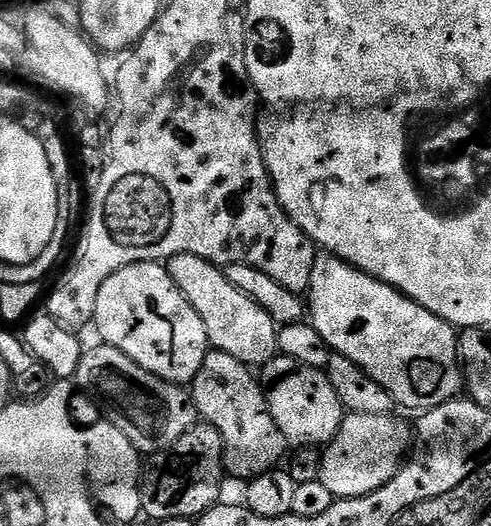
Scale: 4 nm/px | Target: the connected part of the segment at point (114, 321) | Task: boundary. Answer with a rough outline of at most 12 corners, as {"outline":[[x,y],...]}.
{"outline":[[166,267],[105,278],[106,347],[180,386],[209,351],[201,314]]}

